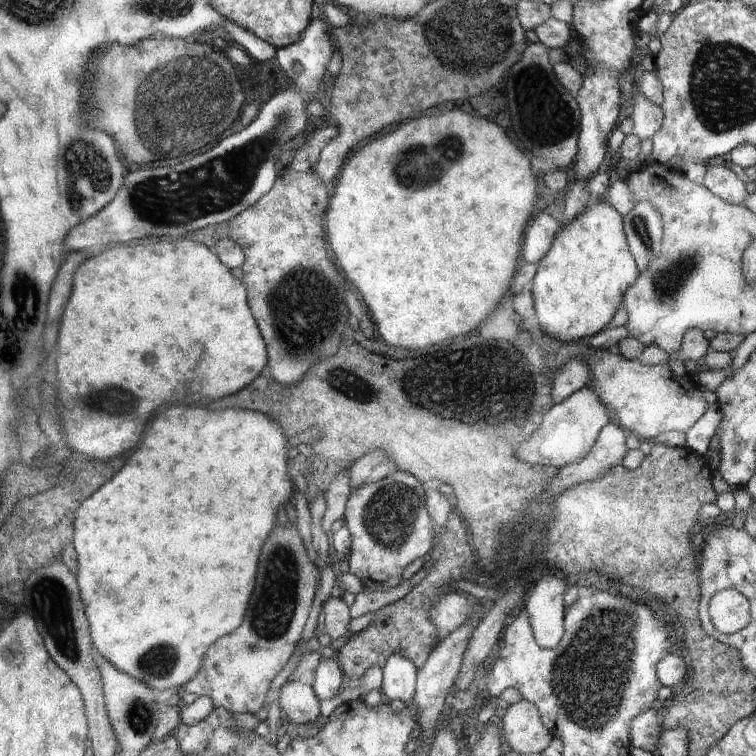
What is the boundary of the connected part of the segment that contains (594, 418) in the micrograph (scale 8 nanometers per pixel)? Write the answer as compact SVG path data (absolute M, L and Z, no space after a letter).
M588 385L573 392L571 396L549 408L539 428L519 444L519 448L516 448L519 460L530 466L545 464L557 469L579 462L589 454L599 430L610 420L606 409Z

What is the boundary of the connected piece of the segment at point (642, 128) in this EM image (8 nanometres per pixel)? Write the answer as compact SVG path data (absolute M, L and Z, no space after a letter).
M642 93L633 96L631 114L628 116L632 122L632 133L639 140L650 139L655 132L661 128L662 110L661 107L645 99Z

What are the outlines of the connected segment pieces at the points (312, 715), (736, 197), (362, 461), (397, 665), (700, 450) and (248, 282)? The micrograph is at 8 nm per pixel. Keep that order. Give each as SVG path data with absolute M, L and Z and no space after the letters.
M286 681L276 692L280 709L291 723L307 724L321 717L321 699L312 686Z
M706 165L705 174L703 174L703 187L723 202L735 206L743 206L743 200L747 196L743 180L723 165Z
M373 450L359 458L351 469L351 492L361 488L363 484L379 482L398 471L397 466L383 450Z
M395 652L383 665L384 683L381 692L384 700L390 703L397 699L403 704L414 701L418 673L417 666L409 658L405 658L401 652Z
M717 401L709 404L701 418L684 433L684 446L700 455L704 455L707 452L710 437L715 432L715 428L721 418L719 406L716 406L716 404Z
M291 166L279 173L275 188L268 192L255 206L241 212L237 218L229 220L226 235L241 245L247 262L242 266L242 281L247 286L251 310L261 329L261 336L267 345L269 362L268 375L285 386L297 386L303 382L307 372L315 368L321 360L337 354L341 342L347 338L349 310L345 302L345 280L337 274L329 260L326 232L326 216L329 210L330 193L315 170L301 172Z

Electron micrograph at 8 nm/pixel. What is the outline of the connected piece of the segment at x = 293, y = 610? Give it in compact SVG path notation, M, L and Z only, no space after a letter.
M287 522L285 526L276 526L273 534L267 538L267 544L263 546L263 556L259 560L259 572L257 575L254 595L250 600L243 624L239 630L221 638L207 650L203 668L197 672L184 687L183 691L200 696L209 696L216 708L225 708L229 712L249 712L257 714L266 706L266 701L272 697L271 684L279 676L279 672L289 664L297 642L303 636L305 624L310 620L310 614L319 588L319 568L311 559L310 548L305 548L305 542L299 534L297 523Z

